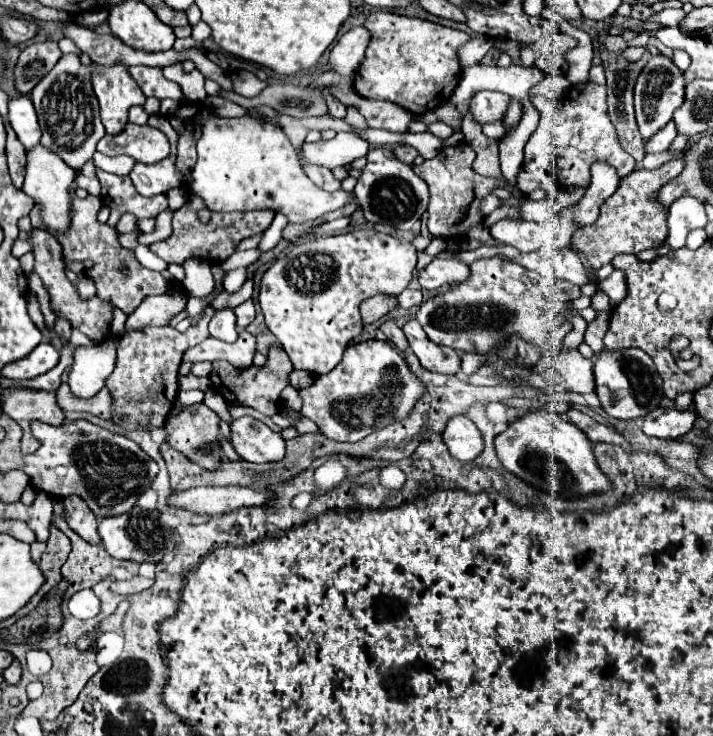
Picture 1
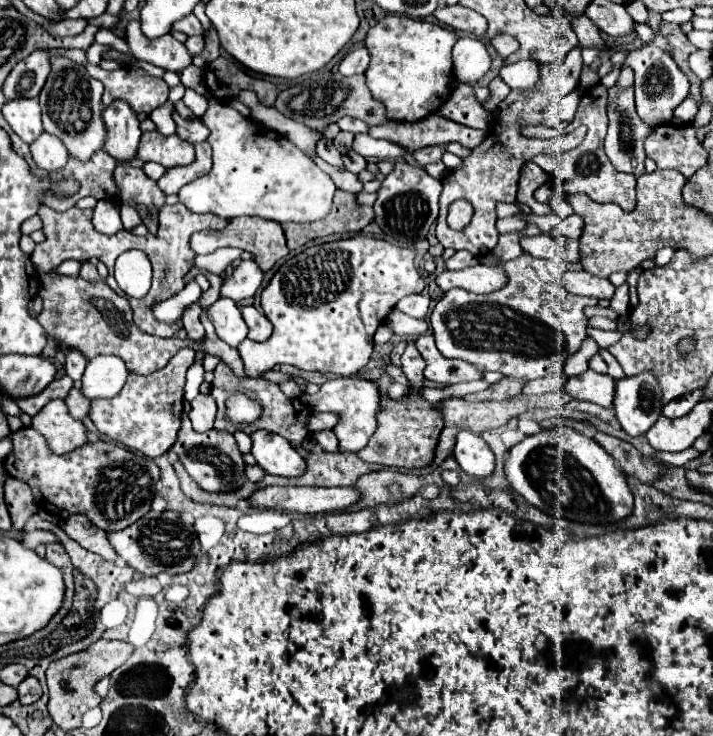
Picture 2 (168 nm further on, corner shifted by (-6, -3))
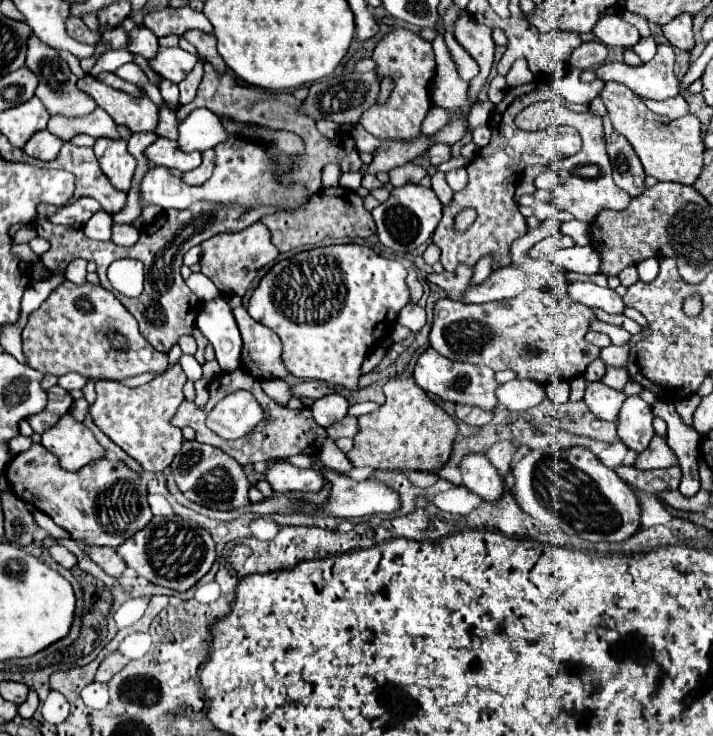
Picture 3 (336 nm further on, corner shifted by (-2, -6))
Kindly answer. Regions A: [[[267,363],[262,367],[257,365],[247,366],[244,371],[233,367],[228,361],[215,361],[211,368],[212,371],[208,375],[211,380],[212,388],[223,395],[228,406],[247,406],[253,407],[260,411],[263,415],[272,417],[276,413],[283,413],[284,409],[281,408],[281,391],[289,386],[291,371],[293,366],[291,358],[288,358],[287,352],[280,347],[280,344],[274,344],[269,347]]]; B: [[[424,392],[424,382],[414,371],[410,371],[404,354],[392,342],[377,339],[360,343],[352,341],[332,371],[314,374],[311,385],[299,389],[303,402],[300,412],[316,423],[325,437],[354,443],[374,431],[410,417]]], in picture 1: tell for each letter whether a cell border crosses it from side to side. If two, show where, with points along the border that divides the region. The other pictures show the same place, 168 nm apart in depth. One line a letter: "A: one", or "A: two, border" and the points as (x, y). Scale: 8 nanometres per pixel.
A: one
B: one

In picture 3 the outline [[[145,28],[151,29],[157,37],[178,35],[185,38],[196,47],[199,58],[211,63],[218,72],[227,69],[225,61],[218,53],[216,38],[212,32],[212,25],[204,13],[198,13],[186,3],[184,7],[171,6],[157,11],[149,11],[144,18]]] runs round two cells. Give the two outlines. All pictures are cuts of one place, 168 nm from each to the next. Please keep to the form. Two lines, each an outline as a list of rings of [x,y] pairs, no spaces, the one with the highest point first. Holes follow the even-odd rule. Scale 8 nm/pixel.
[[[186,3],[184,7],[173,8],[171,6],[157,11],[149,11],[144,18],[145,28],[151,29],[157,37],[178,35],[181,38],[185,31],[200,29],[205,33],[212,32],[212,25],[204,13],[198,13]]]
[[[190,29],[189,31],[185,31],[182,37],[196,47],[200,59],[205,59],[206,62],[211,63],[218,72],[223,73],[226,71],[227,66],[218,53],[217,41],[213,32],[205,33],[200,29]]]

